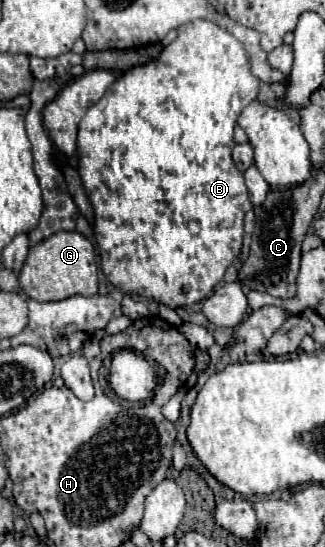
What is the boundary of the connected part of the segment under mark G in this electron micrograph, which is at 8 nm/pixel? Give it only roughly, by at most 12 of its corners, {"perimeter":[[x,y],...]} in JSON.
{"perimeter":[[57,232],[29,250],[21,290],[39,302],[97,294],[93,244]]}

